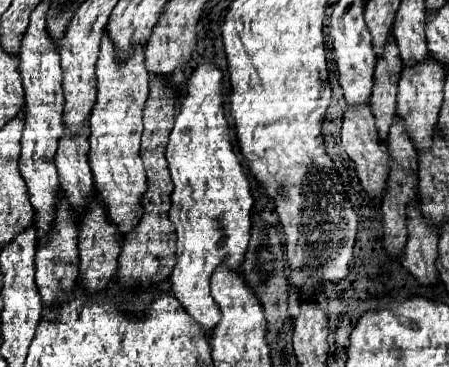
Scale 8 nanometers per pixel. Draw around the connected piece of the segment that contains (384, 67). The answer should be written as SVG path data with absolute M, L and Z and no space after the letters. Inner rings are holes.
M390 38L390 42L386 44L386 50L384 50L384 56L376 62L374 92L370 98L380 142L386 142L386 134L396 118L394 82L398 82L398 70L402 70L402 60L400 60L400 52L398 52L394 38Z

